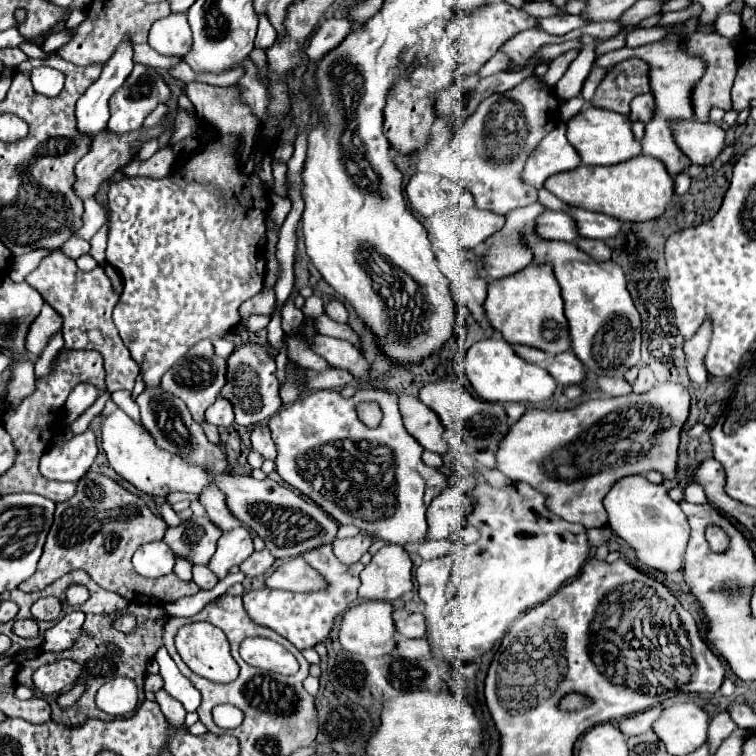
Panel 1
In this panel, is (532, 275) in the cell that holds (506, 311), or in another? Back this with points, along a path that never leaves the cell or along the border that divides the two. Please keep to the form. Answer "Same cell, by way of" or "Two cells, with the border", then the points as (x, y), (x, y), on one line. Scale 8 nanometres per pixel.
Same cell, by way of (522, 294)

